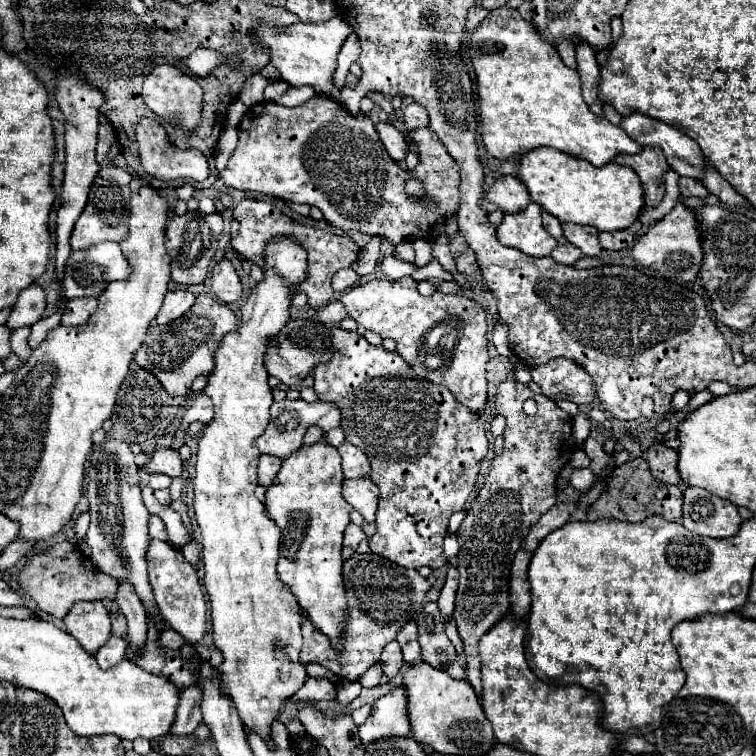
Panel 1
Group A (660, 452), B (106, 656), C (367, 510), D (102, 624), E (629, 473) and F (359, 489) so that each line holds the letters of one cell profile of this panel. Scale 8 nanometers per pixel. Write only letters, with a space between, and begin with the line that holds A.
A
B
C F
D
E

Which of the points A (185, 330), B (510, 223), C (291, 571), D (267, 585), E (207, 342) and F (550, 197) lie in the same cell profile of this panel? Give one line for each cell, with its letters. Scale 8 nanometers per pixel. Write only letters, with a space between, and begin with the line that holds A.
A E
B
C
D
F

